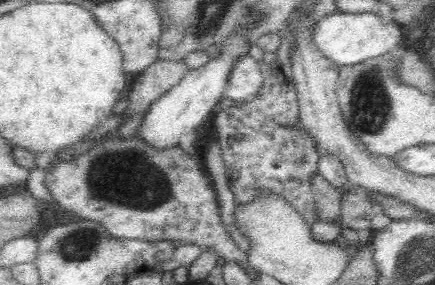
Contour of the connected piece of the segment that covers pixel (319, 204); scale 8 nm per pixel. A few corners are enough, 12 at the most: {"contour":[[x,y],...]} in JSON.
{"contour":[[312,178],[317,221],[341,226],[339,189]]}

